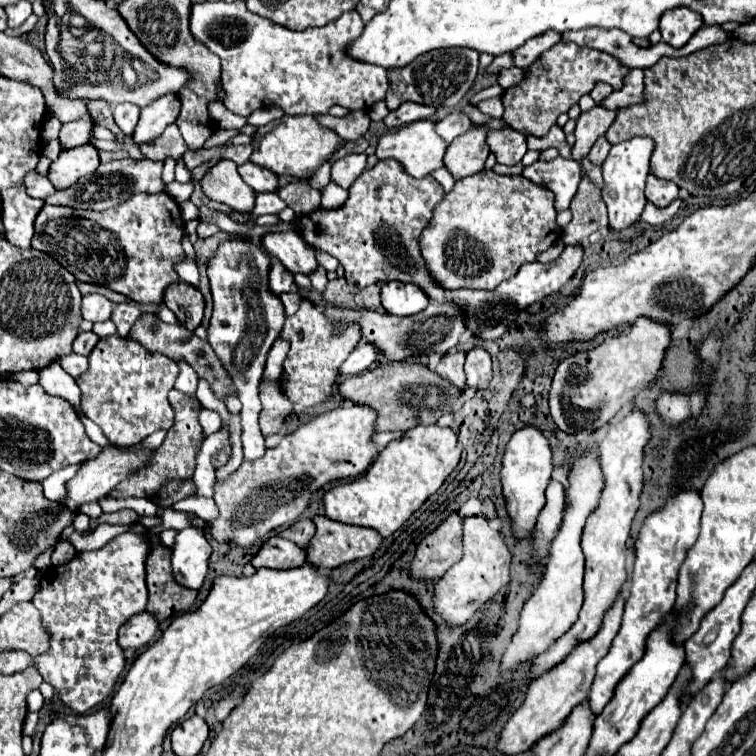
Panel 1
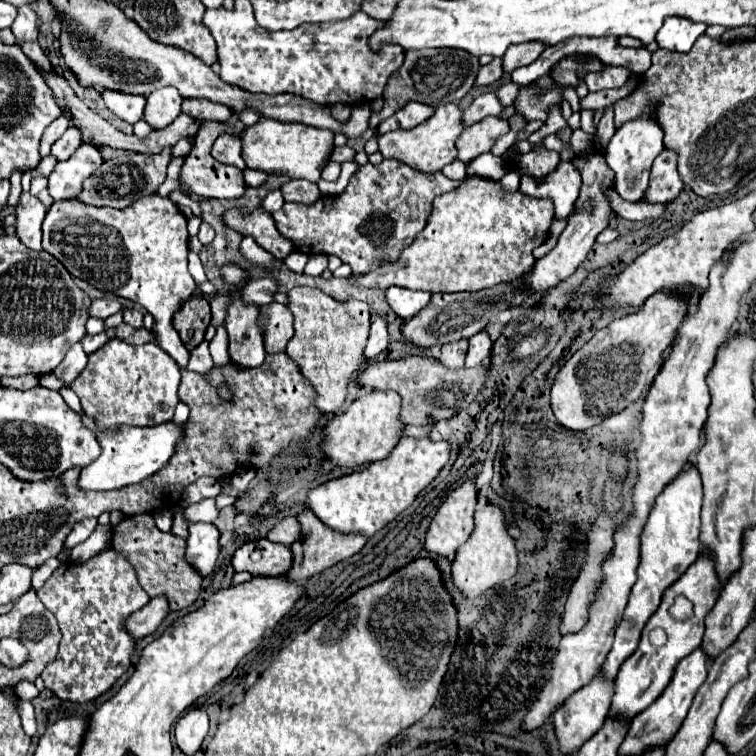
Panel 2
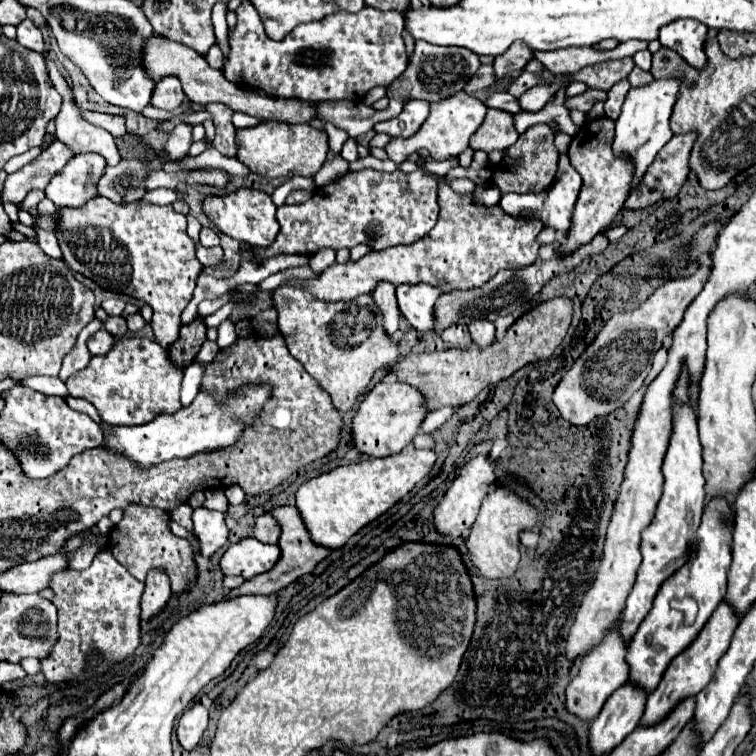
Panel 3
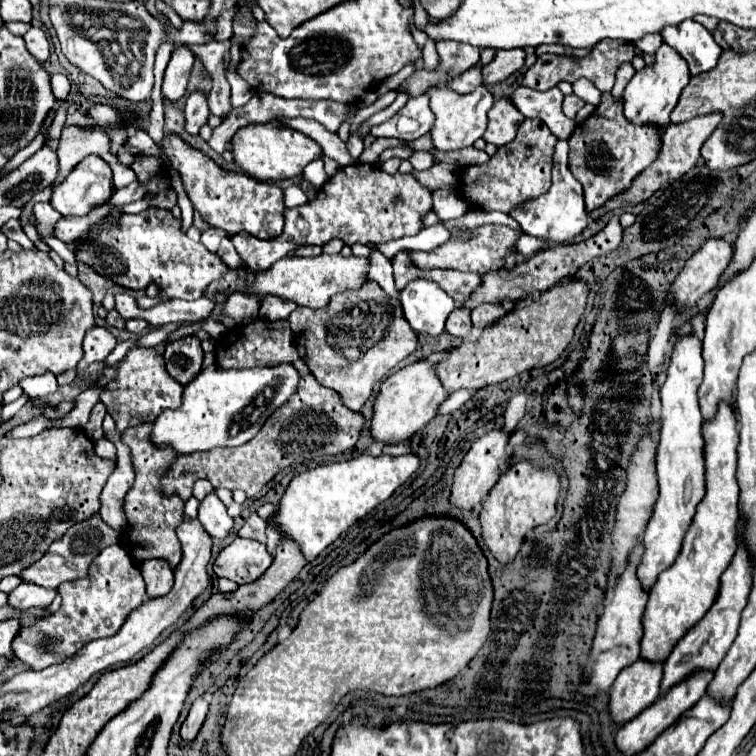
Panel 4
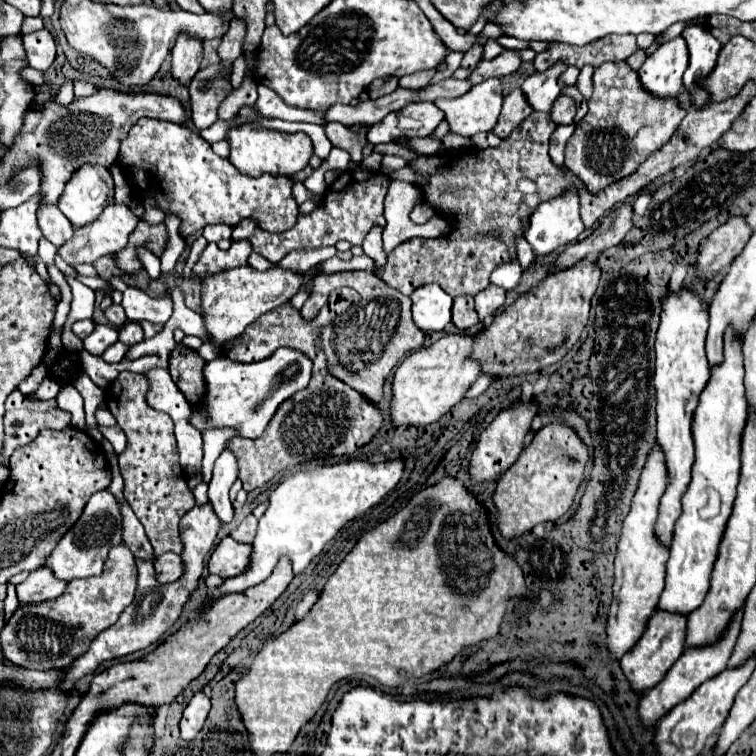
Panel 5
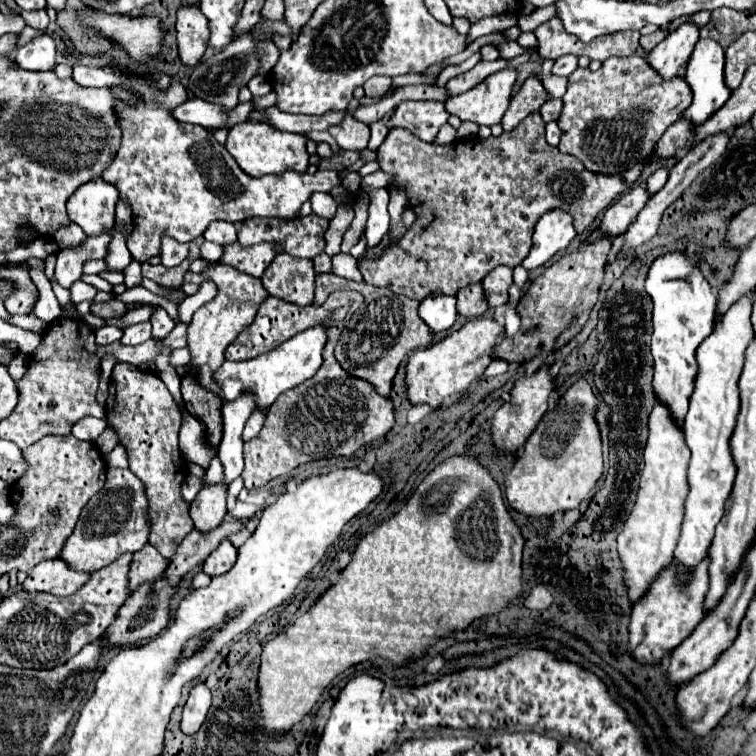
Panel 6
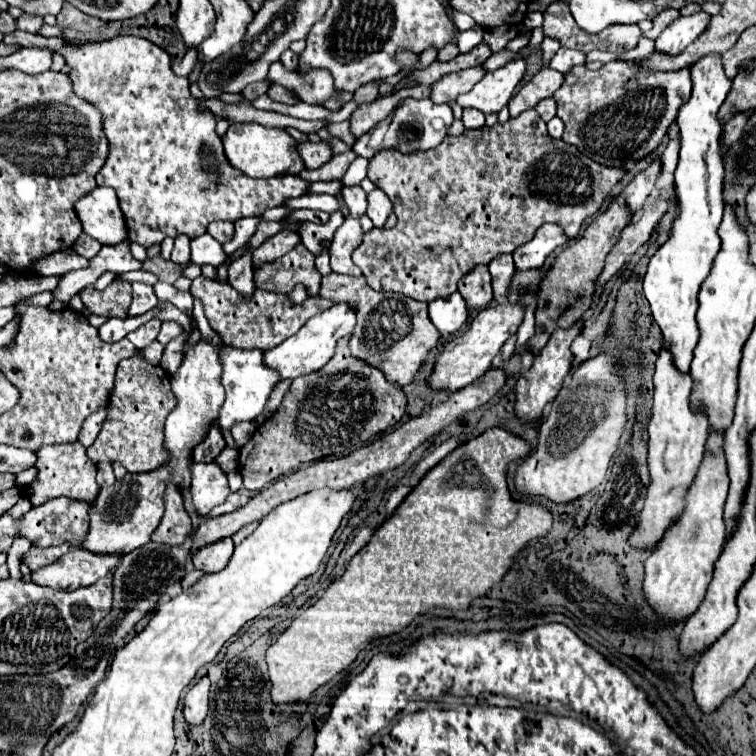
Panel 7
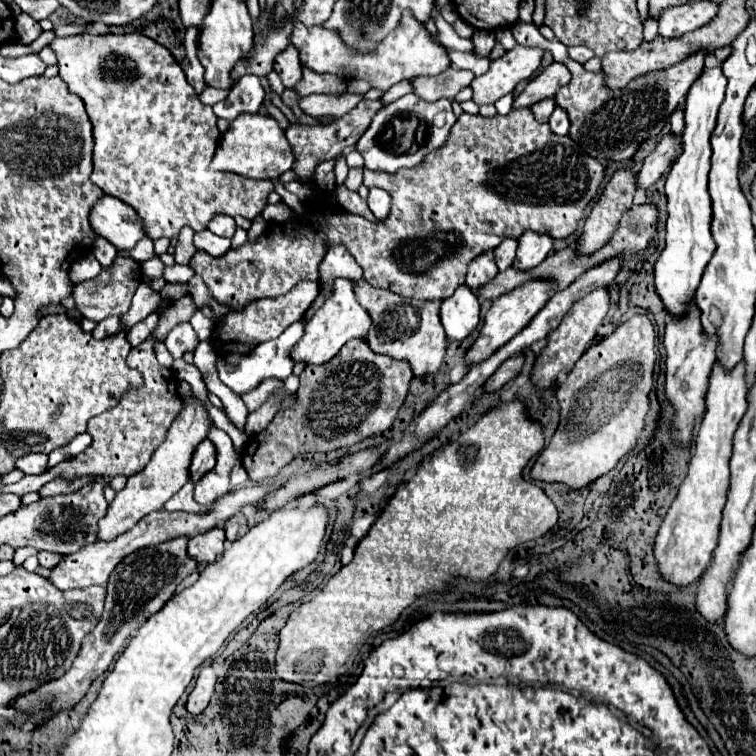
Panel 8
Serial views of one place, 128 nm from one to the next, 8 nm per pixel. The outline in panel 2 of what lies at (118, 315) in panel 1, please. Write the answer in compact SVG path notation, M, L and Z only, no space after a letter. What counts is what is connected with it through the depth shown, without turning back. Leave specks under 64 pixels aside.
M124 308L122 318L124 318L126 324L130 324L134 328L140 328L142 326L142 314L138 310L134 310L134 308Z

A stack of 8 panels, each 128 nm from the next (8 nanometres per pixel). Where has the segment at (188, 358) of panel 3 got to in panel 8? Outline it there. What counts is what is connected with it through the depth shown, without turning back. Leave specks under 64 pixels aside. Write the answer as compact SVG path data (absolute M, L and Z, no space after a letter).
M204 440L202 444L198 444L194 458L192 458L192 466L190 466L190 474L192 474L192 482L200 480L200 476L208 470L212 470L212 466L216 464L216 448L212 444L212 440Z

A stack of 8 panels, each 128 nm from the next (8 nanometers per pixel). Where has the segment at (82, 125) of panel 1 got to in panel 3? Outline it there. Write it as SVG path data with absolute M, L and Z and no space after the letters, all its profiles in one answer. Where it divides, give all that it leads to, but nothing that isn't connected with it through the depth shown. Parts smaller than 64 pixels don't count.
M54 140L34 162L26 164L22 170L10 174L4 184L2 200L12 200L14 204L22 202L32 188L46 188L50 178L60 172L74 152L60 140Z

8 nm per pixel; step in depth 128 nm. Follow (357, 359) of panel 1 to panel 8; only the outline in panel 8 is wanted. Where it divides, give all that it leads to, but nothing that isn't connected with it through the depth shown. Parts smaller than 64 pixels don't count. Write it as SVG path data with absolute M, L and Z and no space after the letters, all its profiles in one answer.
M373 187L369 190L368 206L378 220L386 218L391 209L391 196L383 189Z

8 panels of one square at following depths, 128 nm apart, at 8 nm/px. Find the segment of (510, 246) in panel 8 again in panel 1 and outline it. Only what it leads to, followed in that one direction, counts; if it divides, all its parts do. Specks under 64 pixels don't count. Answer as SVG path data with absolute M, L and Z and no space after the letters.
M474 348L466 354L466 378L468 388L486 390L492 380L492 360L484 348Z

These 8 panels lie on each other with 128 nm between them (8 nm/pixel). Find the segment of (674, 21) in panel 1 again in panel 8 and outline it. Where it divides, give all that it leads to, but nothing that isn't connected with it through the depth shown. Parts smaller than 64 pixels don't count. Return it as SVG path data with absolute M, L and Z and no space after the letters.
M720 66L704 68L700 78L688 90L684 102L684 132L682 132L682 154L674 162L666 178L668 196L668 220L666 220L666 246L654 264L654 290L660 296L670 316L684 316L686 306L694 300L702 272L714 256L716 242L712 240L712 202L708 196L708 172L710 172L710 136L716 128L716 112L724 100L726 88Z

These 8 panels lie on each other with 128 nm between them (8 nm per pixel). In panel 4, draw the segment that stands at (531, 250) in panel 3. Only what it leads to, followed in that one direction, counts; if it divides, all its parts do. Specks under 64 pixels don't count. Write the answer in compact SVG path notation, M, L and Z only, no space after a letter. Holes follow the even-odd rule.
M414 152L410 158L414 170L428 170L432 168L432 154L430 152ZM486 224L478 228L452 228L450 230L452 238L444 242L442 246L430 250L430 252L420 252L420 250L410 250L410 262L416 268L422 270L432 270L432 268L450 268L450 270L462 270L462 272L476 272L476 274L486 274L490 270L498 270L504 266L504 258L510 252L516 252L516 240L522 236L520 230L502 226L502 224ZM320 254L314 258L282 258L270 270L256 274L254 286L244 288L244 274L238 280L238 292L252 294L258 290L260 300L266 294L274 294L284 300L292 300L298 306L308 308L324 308L328 306L334 294L342 294L348 290L362 288L368 280L368 260L362 256L342 256L342 254Z

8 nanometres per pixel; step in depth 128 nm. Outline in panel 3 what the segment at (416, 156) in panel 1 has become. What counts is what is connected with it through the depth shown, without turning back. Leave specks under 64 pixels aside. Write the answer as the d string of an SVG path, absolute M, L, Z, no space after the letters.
M458 92L456 96L434 102L430 106L428 120L422 124L422 128L414 136L410 136L410 138L392 138L386 144L384 150L386 150L388 158L394 160L396 164L402 164L410 154L418 152L418 150L426 150L438 162L456 158L458 154L462 154L468 148L468 140L478 130L484 116L486 116L486 106L480 100L476 100L474 96L470 96L466 92Z

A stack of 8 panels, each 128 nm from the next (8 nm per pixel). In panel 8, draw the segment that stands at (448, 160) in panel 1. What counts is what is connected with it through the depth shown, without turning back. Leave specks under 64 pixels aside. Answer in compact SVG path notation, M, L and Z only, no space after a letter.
M552 62L534 80L528 82L528 86L522 90L522 94L514 100L514 108L528 108L534 102L552 98L560 86L568 84L568 80L570 80L568 68L560 62Z

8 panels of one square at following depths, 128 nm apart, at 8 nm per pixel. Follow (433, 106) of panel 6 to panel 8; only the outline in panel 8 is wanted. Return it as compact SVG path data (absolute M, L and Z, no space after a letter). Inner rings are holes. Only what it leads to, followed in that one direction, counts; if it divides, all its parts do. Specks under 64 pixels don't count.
M406 94L398 98L396 102L384 106L364 132L364 136L358 140L356 150L364 158L364 166L370 170L384 170L384 172L396 172L398 168L414 168L418 166L424 156L436 148L440 148L446 138L450 128L454 126L456 116L452 112L450 100L442 98L436 102L424 102L416 94ZM438 112L446 114L446 124L444 128L434 126L434 116Z

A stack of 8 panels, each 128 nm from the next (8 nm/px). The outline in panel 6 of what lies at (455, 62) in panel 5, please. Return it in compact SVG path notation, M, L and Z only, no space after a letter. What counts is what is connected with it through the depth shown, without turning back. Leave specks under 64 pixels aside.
M506 13L492 17L486 17L471 25L468 31L467 44L471 44L480 36L495 31L505 31L518 24L518 18L513 13Z

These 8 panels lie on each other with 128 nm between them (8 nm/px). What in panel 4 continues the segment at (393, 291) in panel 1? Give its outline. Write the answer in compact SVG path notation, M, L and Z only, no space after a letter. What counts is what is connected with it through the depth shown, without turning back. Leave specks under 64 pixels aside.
M412 280L400 294L404 318L418 334L438 336L444 332L448 314L452 312L454 300L432 280Z

